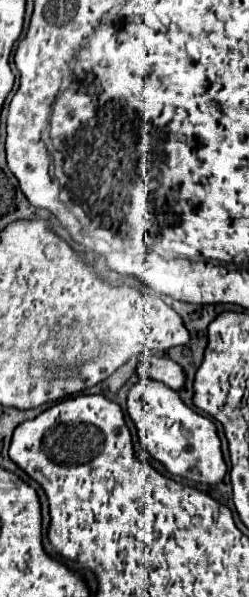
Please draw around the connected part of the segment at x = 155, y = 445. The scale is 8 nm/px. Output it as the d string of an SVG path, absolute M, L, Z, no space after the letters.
M140 377L140 381L128 393L128 415L136 423L142 447L146 447L154 459L166 465L172 475L208 485L216 485L224 479L226 463L214 421L188 407L180 393L160 381Z

